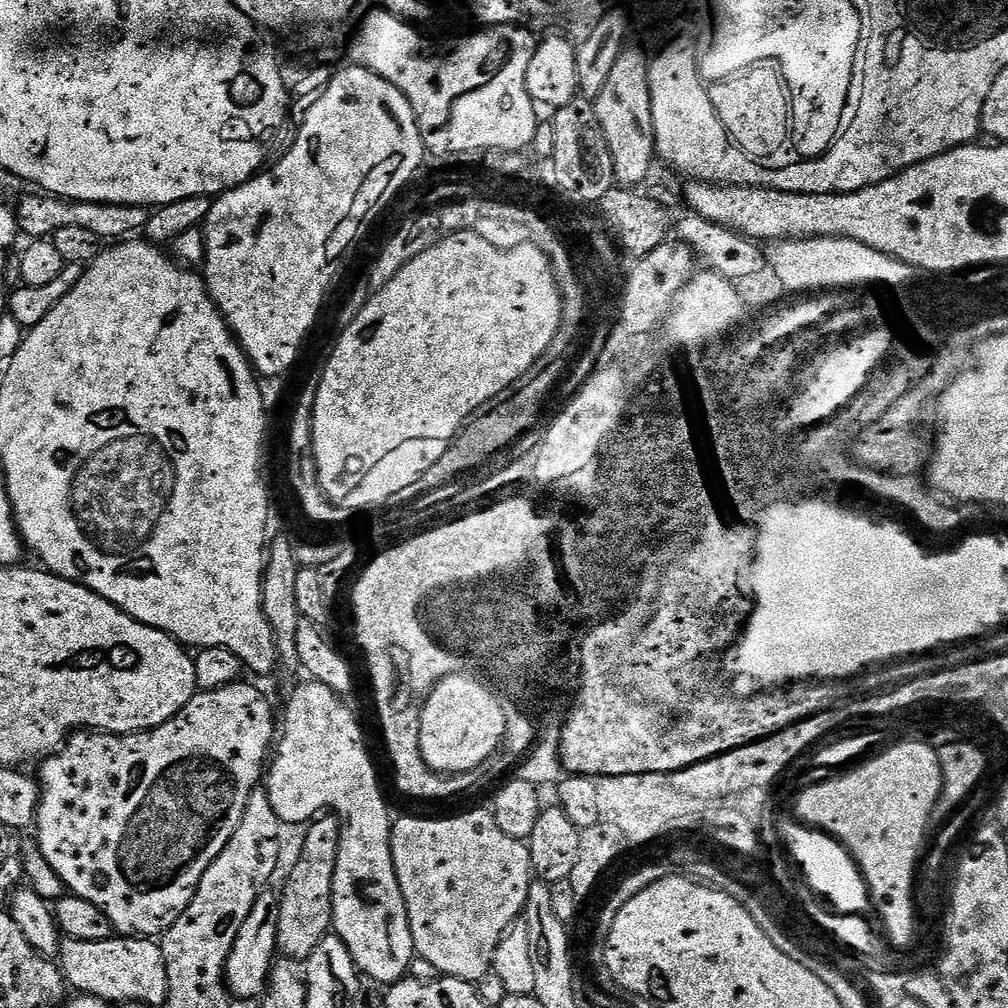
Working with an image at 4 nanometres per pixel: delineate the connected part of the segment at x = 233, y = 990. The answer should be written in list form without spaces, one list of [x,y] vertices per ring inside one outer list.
[[[265,890],[254,902],[254,910],[246,922],[242,922],[242,930],[238,930],[238,938],[234,938],[234,946],[230,950],[230,958],[226,958],[224,967],[224,983],[229,993],[237,1001],[255,1001],[263,997],[272,974],[272,965],[278,959],[278,914],[280,913],[280,892]]]

